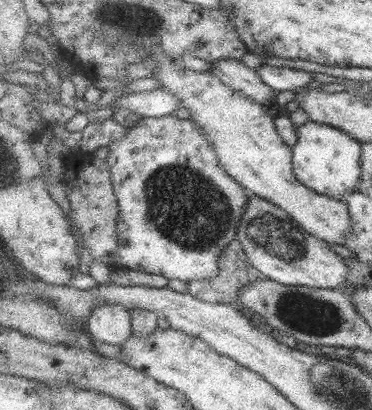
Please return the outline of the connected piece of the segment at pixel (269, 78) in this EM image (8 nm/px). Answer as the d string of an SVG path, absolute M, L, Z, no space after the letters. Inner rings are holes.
M267 64L259 66L257 73L272 90L276 92L291 91L296 93L310 85L316 73L308 73L302 69L289 69L289 67L273 67Z

